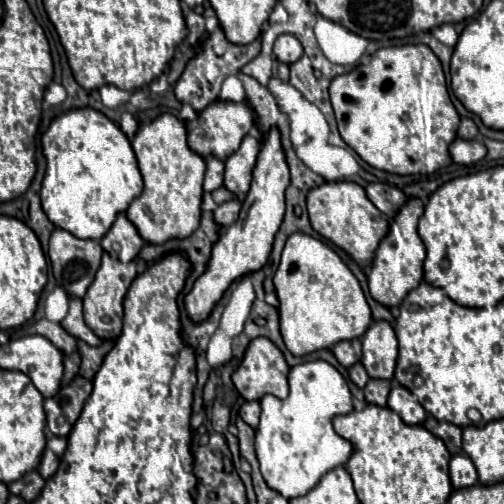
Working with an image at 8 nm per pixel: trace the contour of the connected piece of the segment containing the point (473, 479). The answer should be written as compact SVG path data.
M456 454L450 460L450 482L454 490L474 486L478 482L478 472L472 464L472 460L464 454Z

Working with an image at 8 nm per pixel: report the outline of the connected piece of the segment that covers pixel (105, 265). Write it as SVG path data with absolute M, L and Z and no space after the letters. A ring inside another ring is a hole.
M108 254L102 256L100 270L96 272L96 278L90 284L90 288L88 288L88 292L82 300L84 302L84 320L98 338L116 340L120 336L120 330L122 330L122 302L124 302L124 296L126 296L134 278L136 278L134 262L120 264L118 260L112 260Z

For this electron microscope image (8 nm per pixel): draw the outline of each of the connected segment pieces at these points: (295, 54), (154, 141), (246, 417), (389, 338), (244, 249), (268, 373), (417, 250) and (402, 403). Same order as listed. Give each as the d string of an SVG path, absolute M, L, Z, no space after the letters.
M280 34L274 44L274 56L282 64L294 64L304 54L300 40L292 34Z
M162 114L154 122L140 126L132 140L138 170L144 178L142 194L130 202L126 218L136 226L140 238L148 244L164 244L172 238L188 238L202 216L202 182L206 162L188 148L186 126L172 114Z
M244 402L242 408L240 408L240 418L248 426L256 428L258 426L258 418L260 418L260 402Z
M372 322L362 336L362 366L370 378L392 380L398 358L398 340L394 328L384 322Z
M272 128L266 140L262 142L262 150L254 166L252 186L242 202L240 218L228 228L220 230L218 240L212 244L212 254L204 274L196 278L192 290L184 296L184 308L192 322L206 320L232 282L252 272L258 272L268 262L274 234L278 232L284 218L284 190L288 184L290 184L290 172L288 164L284 164L284 152L280 152L280 132Z
M256 338L248 344L242 364L232 374L232 382L244 400L260 400L266 394L286 398L288 370L290 366L282 352L268 338Z
M410 198L406 202L406 206L398 212L398 216L392 220L388 236L380 242L380 246L376 250L376 258L374 258L372 270L368 274L368 288L370 288L370 296L386 308L398 306L406 298L406 294L422 282L422 276L424 276L422 264L426 258L426 250L416 232L422 212L424 212L422 202L416 198Z
M394 384L388 396L388 408L392 412L396 412L406 424L422 424L426 420L426 412L424 408L420 408L420 404L412 398L412 392L408 392L404 386Z

